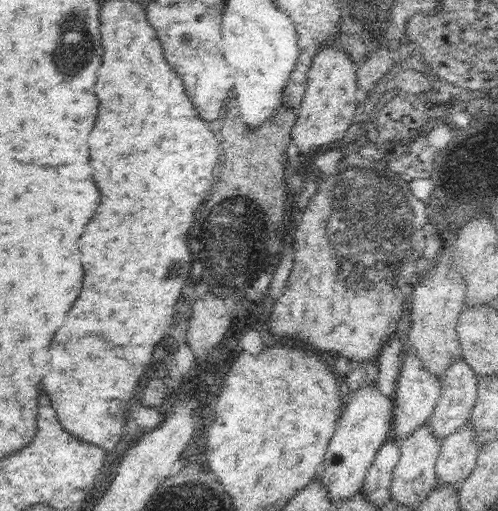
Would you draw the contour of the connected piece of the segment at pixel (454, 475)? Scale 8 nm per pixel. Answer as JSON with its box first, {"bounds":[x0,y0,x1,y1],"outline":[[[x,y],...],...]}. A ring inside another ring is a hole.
{"bounds":[435,420,478,487],"outline":[[[468,420],[441,443],[435,468],[438,484],[459,487],[471,477],[478,459],[478,448],[471,421]]]}

